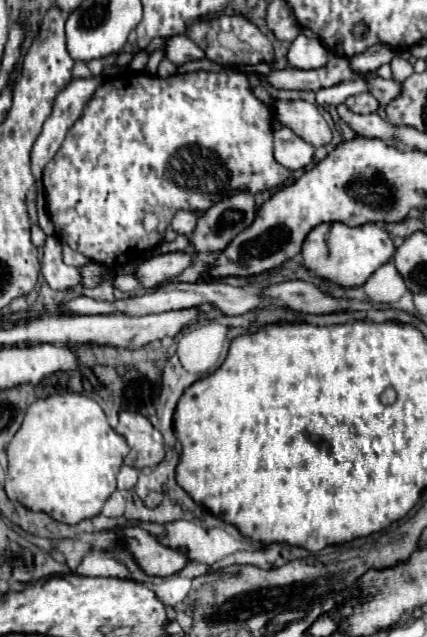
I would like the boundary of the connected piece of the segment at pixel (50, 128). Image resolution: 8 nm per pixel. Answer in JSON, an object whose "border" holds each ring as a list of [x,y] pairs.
{"border":[[[92,77],[92,79],[72,79],[54,99],[54,107],[52,107],[52,113],[50,117],[44,121],[44,127],[40,131],[40,135],[36,137],[34,145],[32,145],[32,153],[30,153],[30,167],[32,167],[32,175],[36,179],[36,183],[40,183],[42,179],[42,171],[44,167],[52,161],[52,157],[56,155],[56,151],[60,149],[64,137],[66,137],[66,131],[72,127],[72,123],[76,121],[76,117],[80,117],[82,113],[82,107],[86,105],[88,97],[92,97],[96,85],[102,83],[102,77]]]}

